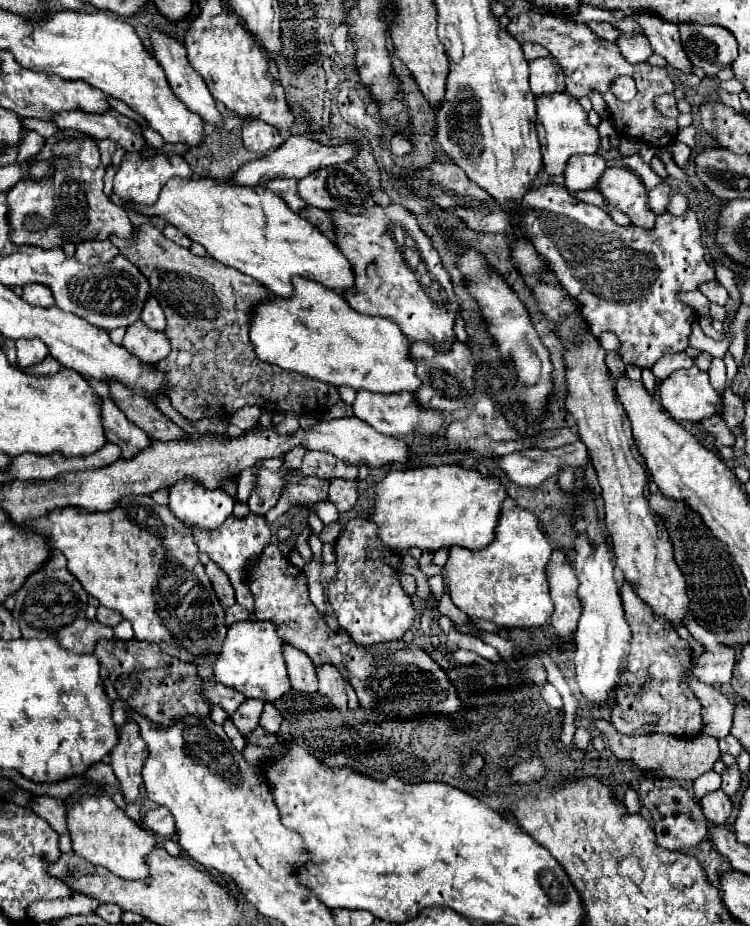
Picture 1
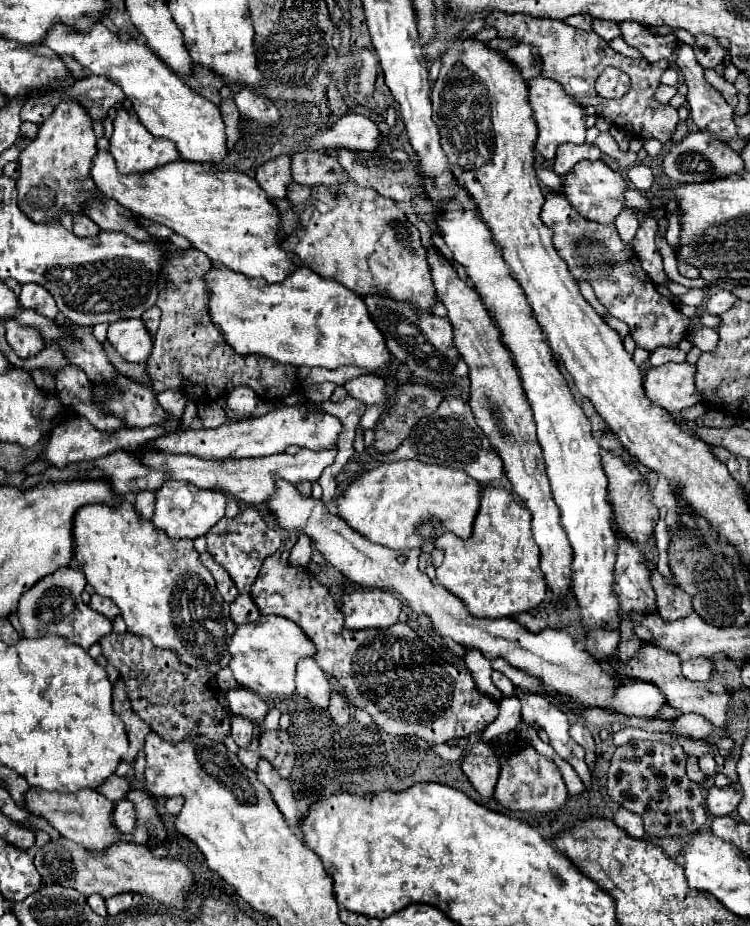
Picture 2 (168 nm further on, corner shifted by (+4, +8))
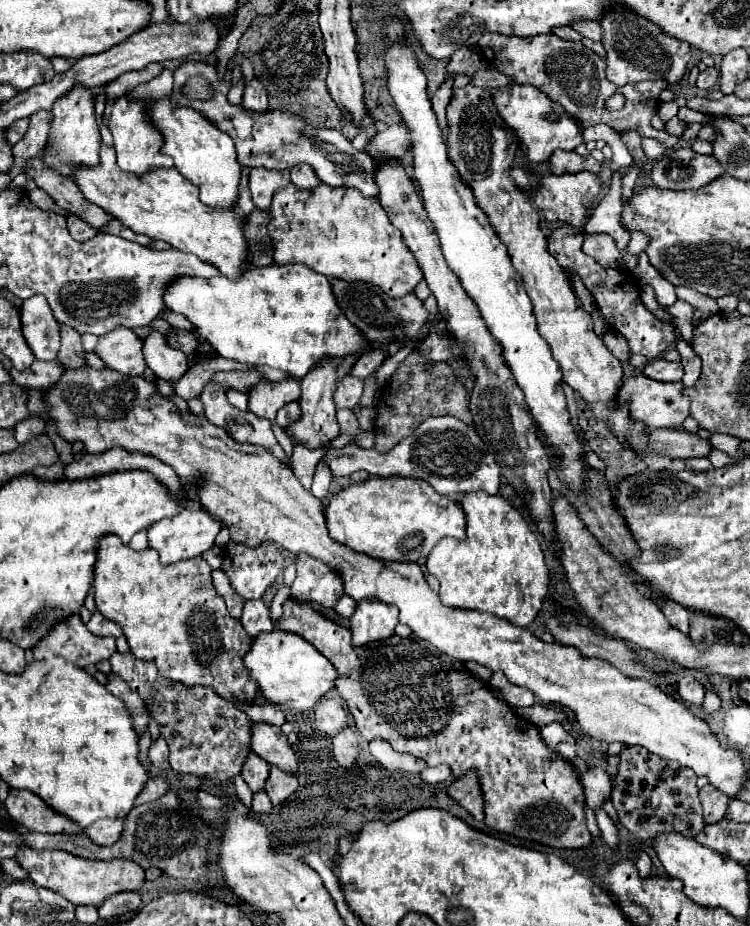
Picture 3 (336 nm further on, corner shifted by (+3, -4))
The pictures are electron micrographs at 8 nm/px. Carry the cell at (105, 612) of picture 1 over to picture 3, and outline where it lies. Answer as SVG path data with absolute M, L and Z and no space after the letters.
M100 612L92 614L92 620L86 624L86 628L94 634L94 636L112 636L112 638L120 638L122 630L120 626L112 624L110 620L106 620Z

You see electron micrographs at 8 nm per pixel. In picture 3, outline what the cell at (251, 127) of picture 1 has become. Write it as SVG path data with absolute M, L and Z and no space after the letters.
M254 76L244 90L244 100L242 106L248 110L256 110L256 112L266 112L268 110L268 94L260 82L258 76Z

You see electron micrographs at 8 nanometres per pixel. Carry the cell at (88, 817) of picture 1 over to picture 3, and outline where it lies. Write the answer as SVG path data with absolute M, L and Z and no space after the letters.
M8 790L8 798L4 800L8 816L32 830L32 832L46 832L46 834L74 834L82 832L74 822L68 822L62 814L56 814L44 800L40 800L36 794L28 790Z

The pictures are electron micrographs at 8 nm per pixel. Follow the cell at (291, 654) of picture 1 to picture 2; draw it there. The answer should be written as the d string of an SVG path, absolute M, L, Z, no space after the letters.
M301 658L295 668L297 692L319 708L327 708L329 702L329 682L325 672L315 664L313 658Z

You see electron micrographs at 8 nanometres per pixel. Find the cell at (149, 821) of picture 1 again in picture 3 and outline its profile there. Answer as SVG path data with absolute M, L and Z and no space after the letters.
M104 818L88 826L88 830L84 832L96 846L112 846L114 842L118 842L122 828L124 828L122 822L110 822L110 818Z

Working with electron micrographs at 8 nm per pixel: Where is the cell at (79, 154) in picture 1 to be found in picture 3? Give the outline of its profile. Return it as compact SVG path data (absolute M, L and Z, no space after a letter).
M76 84L68 94L58 98L54 102L54 122L50 130L48 144L44 148L42 160L48 162L54 170L60 170L64 176L72 176L74 168L80 166L94 166L100 162L100 130L96 124L96 112L94 112L94 94L90 88Z

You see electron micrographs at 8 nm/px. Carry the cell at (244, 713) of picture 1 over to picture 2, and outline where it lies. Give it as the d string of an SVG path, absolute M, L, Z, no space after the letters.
M231 714L231 736L239 746L243 746L243 748L249 746L251 736L253 736L253 728L255 728L255 724L249 718L243 718L239 714Z

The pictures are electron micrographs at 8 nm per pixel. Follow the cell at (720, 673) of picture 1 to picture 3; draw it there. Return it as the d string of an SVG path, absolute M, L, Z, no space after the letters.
M686 674L678 682L676 692L686 704L702 704L702 700L704 700L704 686L692 674Z

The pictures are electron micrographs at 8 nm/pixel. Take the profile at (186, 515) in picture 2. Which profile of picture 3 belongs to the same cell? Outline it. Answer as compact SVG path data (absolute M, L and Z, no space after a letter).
M186 508L184 512L176 514L174 518L164 518L162 522L154 522L148 528L148 546L154 548L160 554L160 562L164 566L180 562L180 560L190 560L200 556L202 552L210 550L214 546L214 538L220 532L222 524L214 520L208 512L204 510L192 510Z

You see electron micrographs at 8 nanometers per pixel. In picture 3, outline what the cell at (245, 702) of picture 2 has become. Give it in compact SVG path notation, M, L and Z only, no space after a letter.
M256 724L256 730L252 730L252 750L268 764L274 764L288 774L298 774L296 752L278 726Z

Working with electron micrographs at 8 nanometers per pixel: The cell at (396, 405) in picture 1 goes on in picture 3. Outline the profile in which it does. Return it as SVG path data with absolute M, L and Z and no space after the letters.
M346 374L342 380L336 382L336 392L334 392L334 404L336 408L354 408L360 402L362 396L362 380Z

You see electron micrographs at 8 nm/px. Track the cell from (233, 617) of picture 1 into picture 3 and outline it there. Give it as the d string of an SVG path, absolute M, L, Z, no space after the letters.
M248 600L240 618L244 630L250 636L258 636L260 632L270 632L272 622L268 616L268 606L264 600Z

